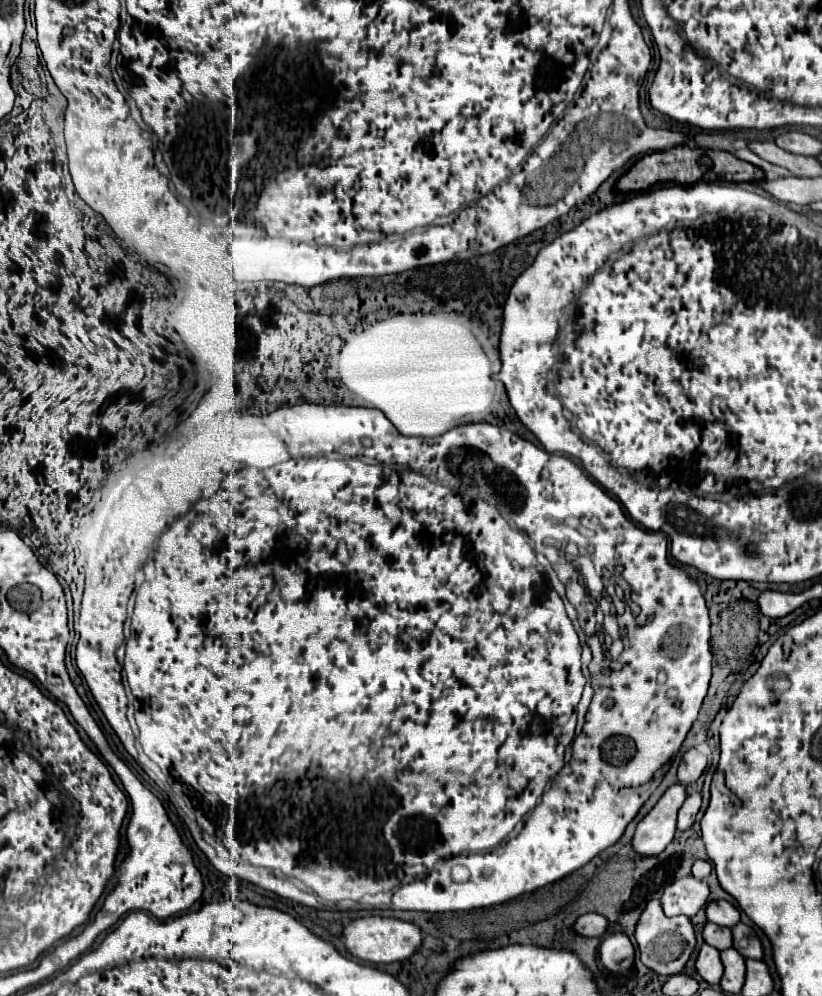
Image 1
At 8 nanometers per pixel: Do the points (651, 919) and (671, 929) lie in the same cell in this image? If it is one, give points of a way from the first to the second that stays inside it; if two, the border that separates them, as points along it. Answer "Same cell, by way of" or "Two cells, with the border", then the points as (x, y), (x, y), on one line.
Same cell, by way of (662, 924)

